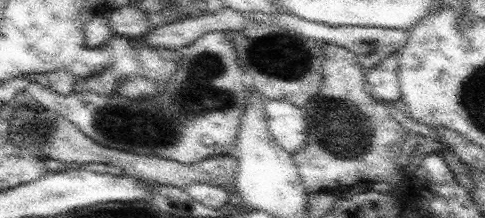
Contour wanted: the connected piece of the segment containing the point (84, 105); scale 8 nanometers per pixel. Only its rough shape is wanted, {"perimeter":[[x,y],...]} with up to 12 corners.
{"perimeter":[[223,31],[151,99],[32,81],[101,145],[193,165],[236,151],[248,99]]}

